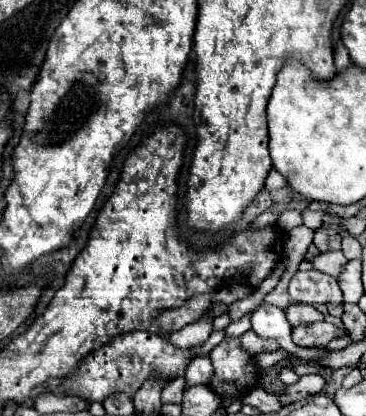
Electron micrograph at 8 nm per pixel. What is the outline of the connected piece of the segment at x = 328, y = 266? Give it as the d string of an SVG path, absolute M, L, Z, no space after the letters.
M337 250L337 252L323 252L323 254L317 254L315 258L311 258L309 264L311 264L313 270L327 272L331 276L339 276L341 268L347 264L347 258L343 256L341 250Z

